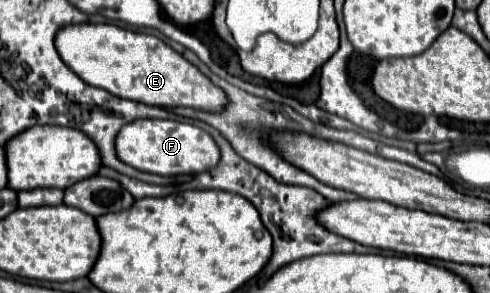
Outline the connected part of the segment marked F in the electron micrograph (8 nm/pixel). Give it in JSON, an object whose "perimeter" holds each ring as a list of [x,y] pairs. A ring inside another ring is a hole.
{"perimeter":[[[137,119],[135,123],[127,123],[119,131],[115,147],[123,163],[155,175],[203,173],[217,167],[221,159],[221,151],[209,133],[195,125],[171,119]]]}

